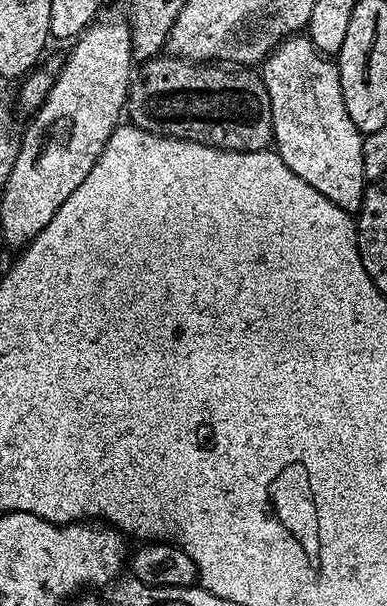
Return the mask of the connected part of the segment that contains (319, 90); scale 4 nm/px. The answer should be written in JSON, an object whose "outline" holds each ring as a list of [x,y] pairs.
{"outline":[[[306,36],[286,38],[268,58],[261,63],[261,77],[269,92],[269,104],[273,112],[273,149],[276,154],[305,180],[313,184],[321,196],[325,196],[337,208],[357,212],[363,207],[363,192],[368,175],[363,163],[363,139],[359,129],[349,120],[345,108],[345,96],[341,92],[338,65],[328,55],[321,54]]]}

